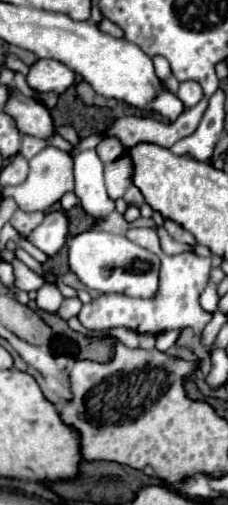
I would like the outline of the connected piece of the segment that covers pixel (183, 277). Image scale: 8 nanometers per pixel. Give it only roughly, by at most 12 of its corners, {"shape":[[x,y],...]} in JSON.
{"shape":[[160,254],[154,298],[102,294],[80,310],[90,330],[162,334],[212,320],[198,304],[210,258]]}

